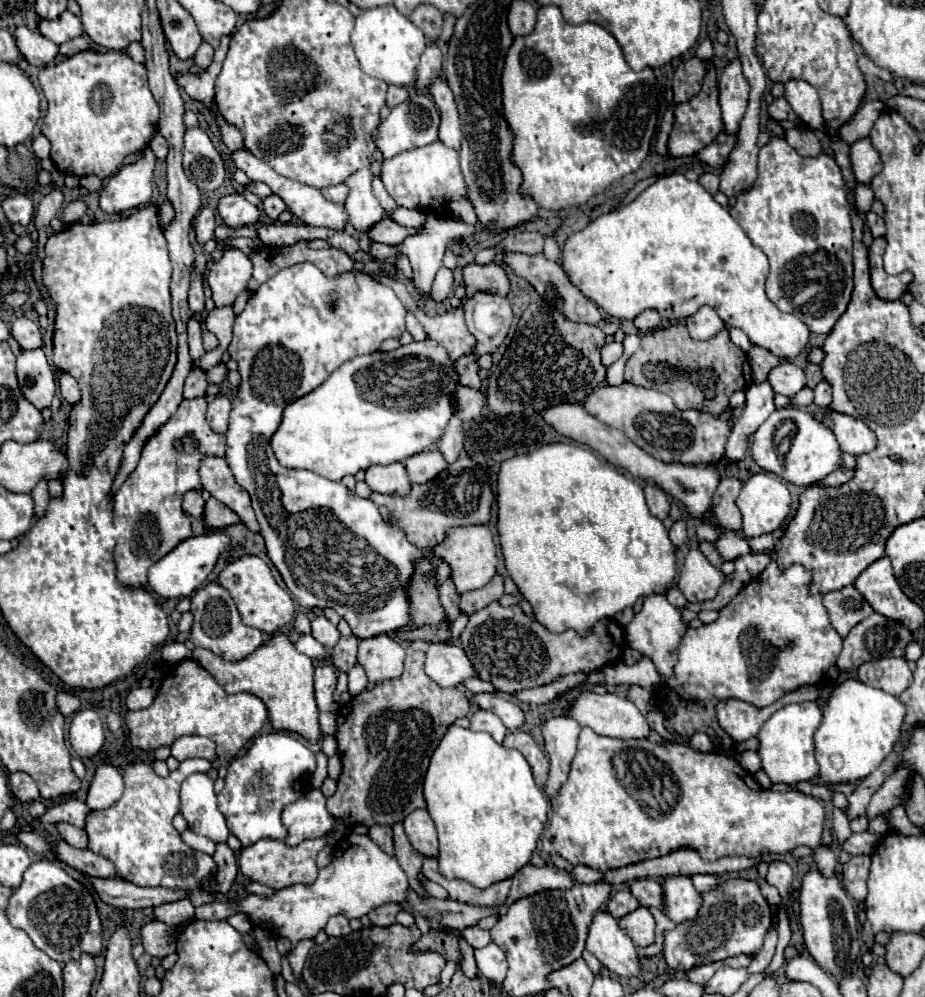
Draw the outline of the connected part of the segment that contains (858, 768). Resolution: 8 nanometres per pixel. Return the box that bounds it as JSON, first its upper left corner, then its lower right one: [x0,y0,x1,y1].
[813,678,905,784]

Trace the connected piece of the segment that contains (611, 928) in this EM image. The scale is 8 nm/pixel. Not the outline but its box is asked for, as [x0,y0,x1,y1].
[585,910,641,978]

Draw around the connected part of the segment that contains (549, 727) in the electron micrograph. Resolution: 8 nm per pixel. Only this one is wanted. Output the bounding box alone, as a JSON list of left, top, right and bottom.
[543,716,579,796]

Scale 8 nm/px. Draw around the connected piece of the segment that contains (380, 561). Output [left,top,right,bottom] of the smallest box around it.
[225,264,433,638]

